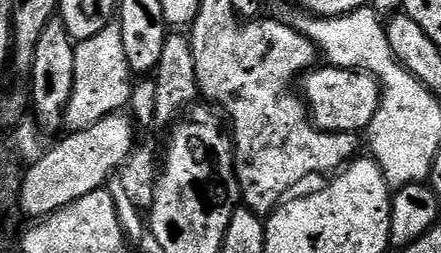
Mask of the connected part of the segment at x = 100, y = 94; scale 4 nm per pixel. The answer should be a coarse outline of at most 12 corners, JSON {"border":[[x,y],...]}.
{"border":[[119,22],[79,40],[69,132],[131,104]]}

